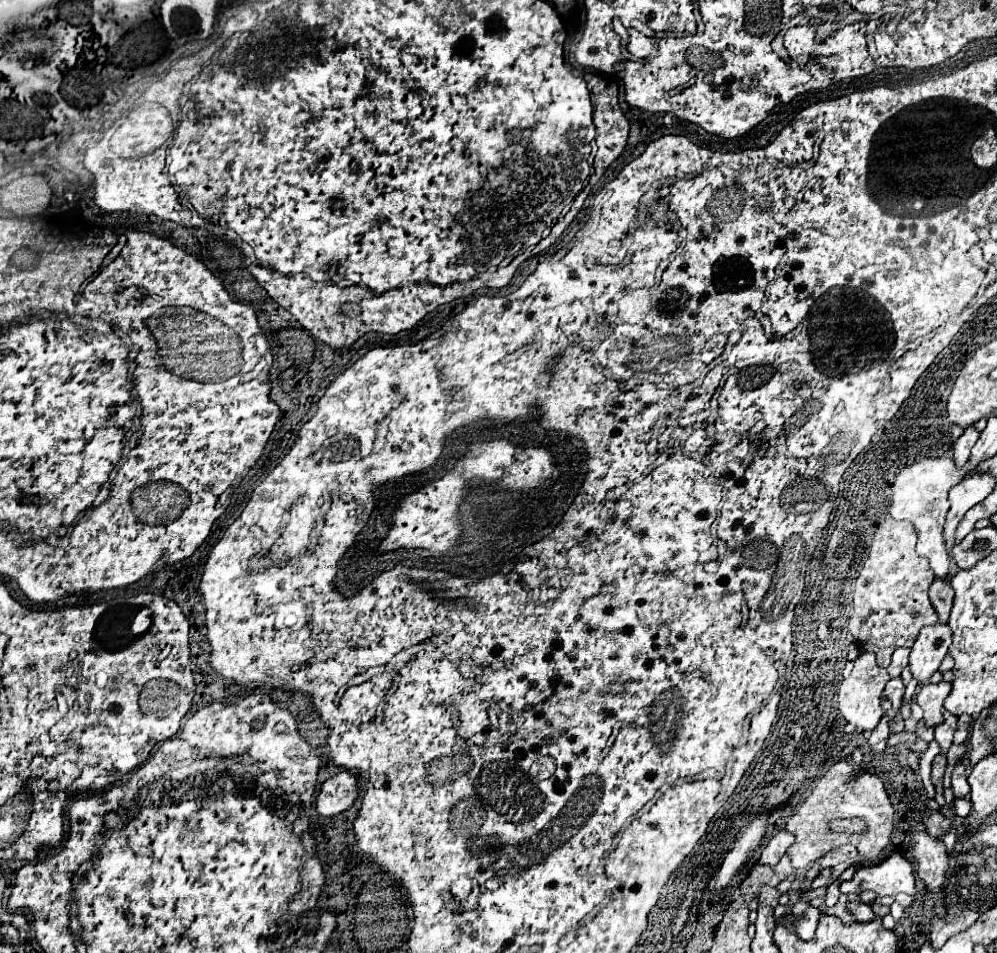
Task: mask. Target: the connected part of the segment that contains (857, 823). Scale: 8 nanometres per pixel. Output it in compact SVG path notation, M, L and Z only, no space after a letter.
M832 819L830 831L834 831L834 833L864 833L866 823L862 819Z

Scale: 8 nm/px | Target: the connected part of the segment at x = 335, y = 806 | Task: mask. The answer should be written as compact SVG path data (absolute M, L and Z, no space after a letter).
M340 771L338 775L324 781L318 795L318 813L324 817L338 815L354 805L358 797L358 775Z

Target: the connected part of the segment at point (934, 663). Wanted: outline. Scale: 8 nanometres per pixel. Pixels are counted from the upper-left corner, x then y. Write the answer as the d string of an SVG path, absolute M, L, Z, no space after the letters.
M936 623L920 629L920 635L910 653L910 669L918 683L926 683L932 673L938 671L950 643L952 631L946 623Z

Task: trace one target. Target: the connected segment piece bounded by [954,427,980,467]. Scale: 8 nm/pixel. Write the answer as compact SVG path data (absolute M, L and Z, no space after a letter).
M968 427L968 429L964 431L964 435L956 441L956 445L954 445L954 463L956 463L958 467L962 467L962 465L968 461L970 449L972 449L972 445L976 443L978 435L980 435L980 433L978 433L974 427Z

